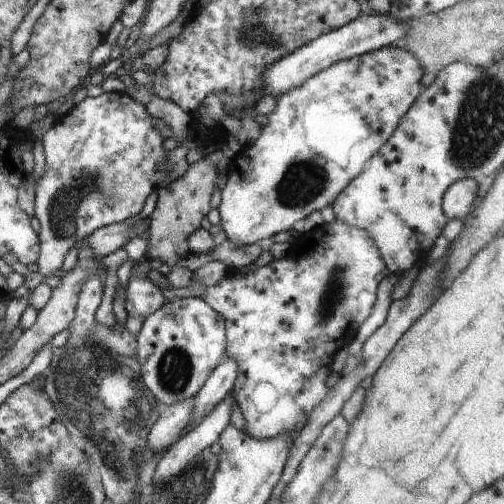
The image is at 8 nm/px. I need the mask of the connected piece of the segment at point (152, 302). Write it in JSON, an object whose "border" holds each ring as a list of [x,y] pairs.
{"border":[[[142,260],[141,266],[132,269],[128,286],[124,290],[126,311],[128,316],[142,316],[146,319],[159,310],[167,301],[160,288],[146,279],[147,262]]]}

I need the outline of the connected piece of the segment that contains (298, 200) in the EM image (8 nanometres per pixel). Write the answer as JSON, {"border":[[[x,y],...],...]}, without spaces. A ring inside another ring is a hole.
{"border":[[[391,45],[336,62],[309,77],[301,86],[276,97],[274,111],[268,114],[268,124],[261,127],[258,139],[246,150],[250,170],[228,172],[228,182],[221,190],[220,224],[228,239],[238,245],[252,245],[261,239],[290,232],[311,213],[332,205],[392,137],[400,120],[424,90],[421,82],[424,74],[421,63],[411,51]]]}

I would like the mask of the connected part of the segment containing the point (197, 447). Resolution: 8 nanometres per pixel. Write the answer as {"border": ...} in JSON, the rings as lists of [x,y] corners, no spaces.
{"border":[[[230,392],[199,425],[170,446],[156,466],[152,485],[170,480],[170,477],[188,467],[203,449],[211,448],[219,441],[220,434],[231,424],[235,402],[235,394]]]}

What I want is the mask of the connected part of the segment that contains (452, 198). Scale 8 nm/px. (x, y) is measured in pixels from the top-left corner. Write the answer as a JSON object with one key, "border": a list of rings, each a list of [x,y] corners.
{"border":[[[471,177],[454,182],[444,194],[443,212],[451,219],[468,217],[474,210],[479,195],[477,194],[477,182]]]}

